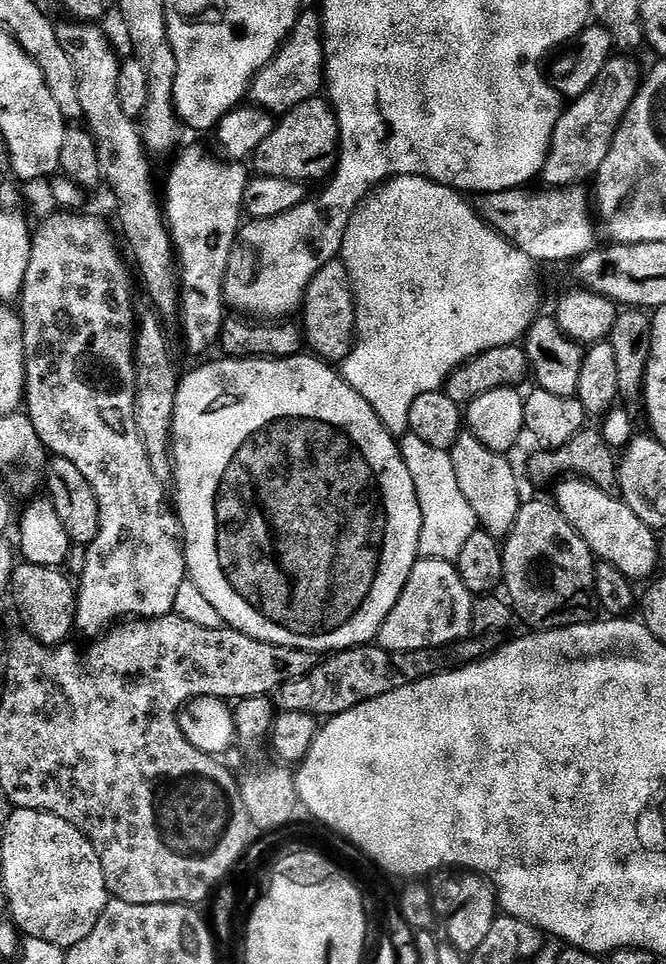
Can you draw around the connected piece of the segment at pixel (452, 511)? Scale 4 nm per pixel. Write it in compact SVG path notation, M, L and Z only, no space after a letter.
M409 433L408 448L403 451L404 460L407 462L410 474L414 478L416 493L420 495L420 504L424 514L422 524L422 534L420 535L420 556L429 560L450 560L456 562L462 554L463 546L474 540L478 532L478 521L476 518L476 509L473 508L471 500L464 492L460 482L460 475L456 473L456 467L452 461L452 455L449 451L438 450L424 442L417 435Z

